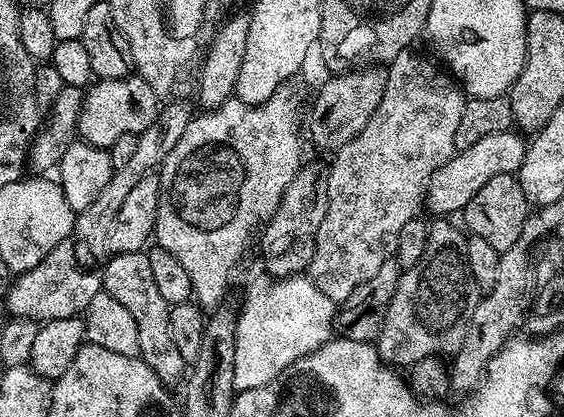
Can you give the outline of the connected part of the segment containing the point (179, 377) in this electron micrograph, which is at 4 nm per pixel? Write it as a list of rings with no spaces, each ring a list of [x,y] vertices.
[[[147,253],[111,254],[103,269],[103,293],[111,294],[113,300],[118,300],[133,315],[133,321],[137,324],[137,336],[141,339],[139,357],[143,362],[149,364],[153,372],[157,372],[162,382],[182,383],[189,363],[181,356],[177,344],[173,344],[171,307],[168,306],[165,296],[157,292],[157,284],[155,284]]]

